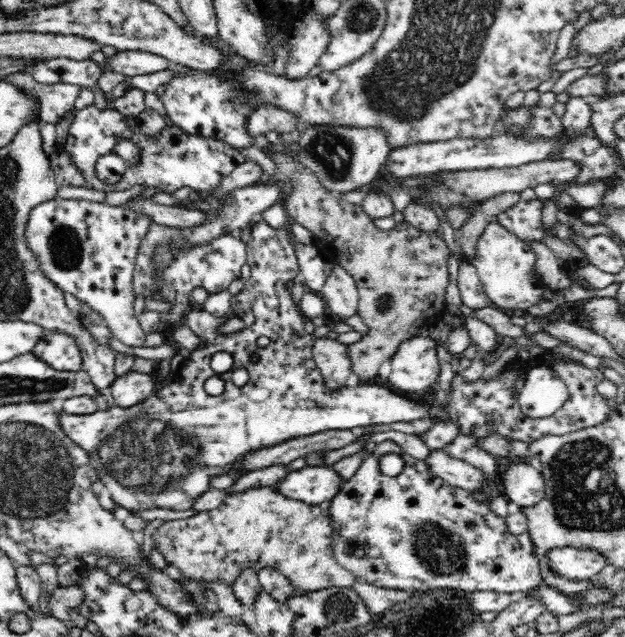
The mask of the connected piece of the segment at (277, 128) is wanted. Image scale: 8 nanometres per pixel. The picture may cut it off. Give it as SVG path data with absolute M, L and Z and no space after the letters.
M268 105L257 106L251 115L247 116L247 123L245 124L246 132L252 138L263 135L267 131L288 136L289 132L296 127L301 126L293 113Z

